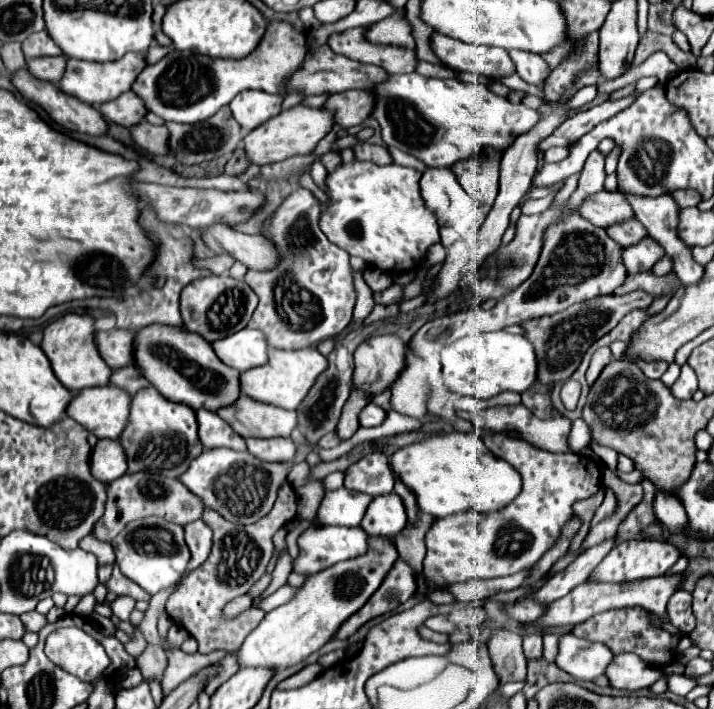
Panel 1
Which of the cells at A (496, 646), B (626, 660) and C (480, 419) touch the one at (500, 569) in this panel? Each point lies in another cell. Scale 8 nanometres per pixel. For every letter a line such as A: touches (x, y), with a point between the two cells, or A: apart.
A: apart
B: apart
C: touches (545, 449)

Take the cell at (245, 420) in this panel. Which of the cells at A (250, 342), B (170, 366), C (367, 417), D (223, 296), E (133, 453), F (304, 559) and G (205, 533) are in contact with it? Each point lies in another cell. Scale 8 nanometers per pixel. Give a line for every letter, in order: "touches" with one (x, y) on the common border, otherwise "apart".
A: apart
B: touches (230, 405)
C: apart
D: apart
E: apart
F: apart
G: apart

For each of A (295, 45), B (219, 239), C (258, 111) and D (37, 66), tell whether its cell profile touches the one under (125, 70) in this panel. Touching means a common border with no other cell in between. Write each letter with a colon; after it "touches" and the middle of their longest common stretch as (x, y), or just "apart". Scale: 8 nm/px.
A: touches (136, 77)
B: apart
C: apart
D: touches (62, 70)

